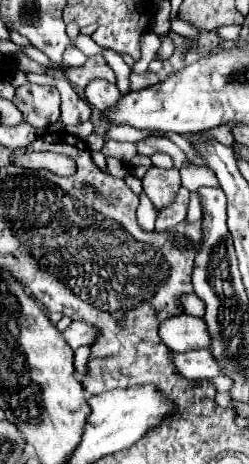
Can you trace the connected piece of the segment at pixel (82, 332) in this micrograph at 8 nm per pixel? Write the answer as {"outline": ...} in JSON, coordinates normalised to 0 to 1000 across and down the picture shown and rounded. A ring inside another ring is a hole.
{"outline":[[[285,694],[285,703],[253,716],[253,728],[301,754],[333,741],[373,741],[398,728],[398,720],[406,720],[406,711],[349,694]]]}

